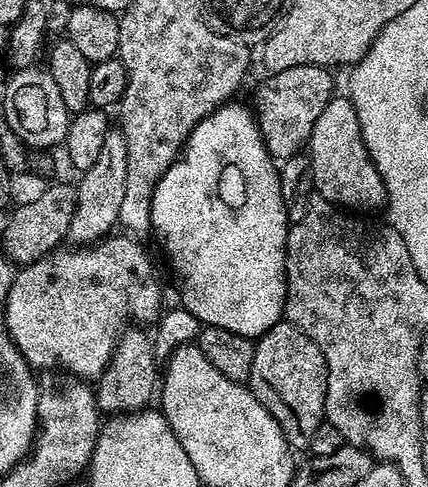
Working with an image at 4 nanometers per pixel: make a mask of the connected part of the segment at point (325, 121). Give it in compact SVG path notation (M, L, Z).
M349 97L331 98L324 112L320 112L316 128L312 128L308 157L317 197L328 200L339 208L353 208L355 211L378 210L387 205L386 185L372 156L368 156L368 148L364 144L358 123L358 109Z

